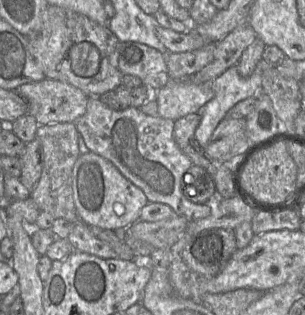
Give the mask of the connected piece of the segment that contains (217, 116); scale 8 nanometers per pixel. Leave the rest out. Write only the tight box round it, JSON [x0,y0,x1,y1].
[195,65,262,148]

